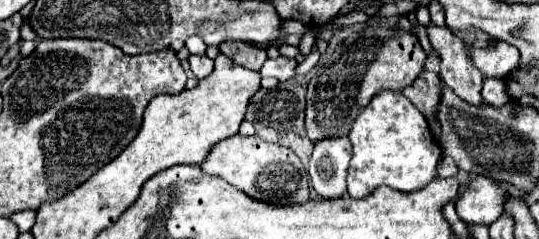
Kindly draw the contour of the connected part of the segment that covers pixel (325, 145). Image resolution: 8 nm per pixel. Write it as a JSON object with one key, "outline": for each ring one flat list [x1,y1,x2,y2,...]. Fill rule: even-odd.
{"outline":[[324,138,314,144,310,158,310,180,320,198,346,196,346,168,352,158,348,138]]}

